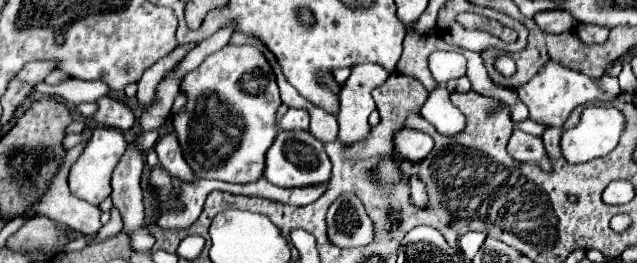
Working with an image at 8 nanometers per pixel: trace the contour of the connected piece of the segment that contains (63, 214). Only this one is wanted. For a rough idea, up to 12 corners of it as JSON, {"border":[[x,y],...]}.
{"border":[[84,146],[68,150],[60,172],[32,212],[92,236],[102,210],[72,196],[68,168]]}

